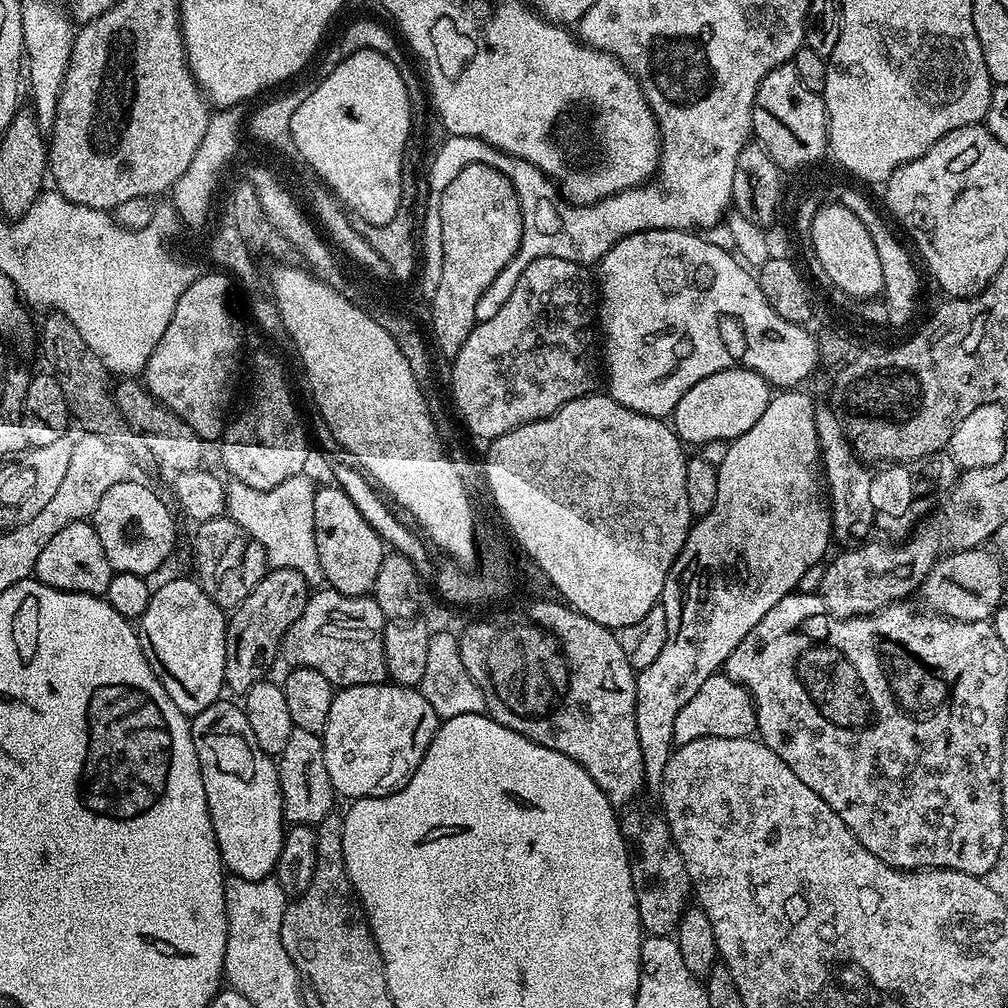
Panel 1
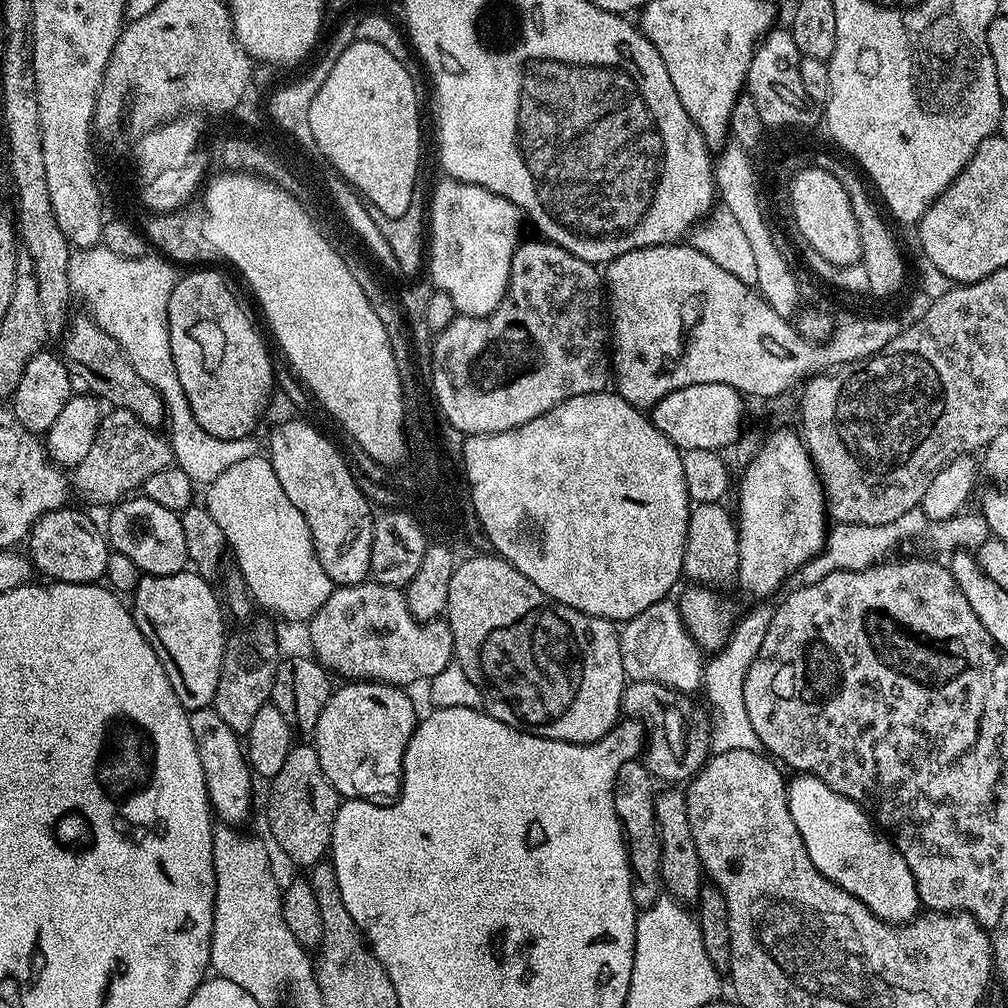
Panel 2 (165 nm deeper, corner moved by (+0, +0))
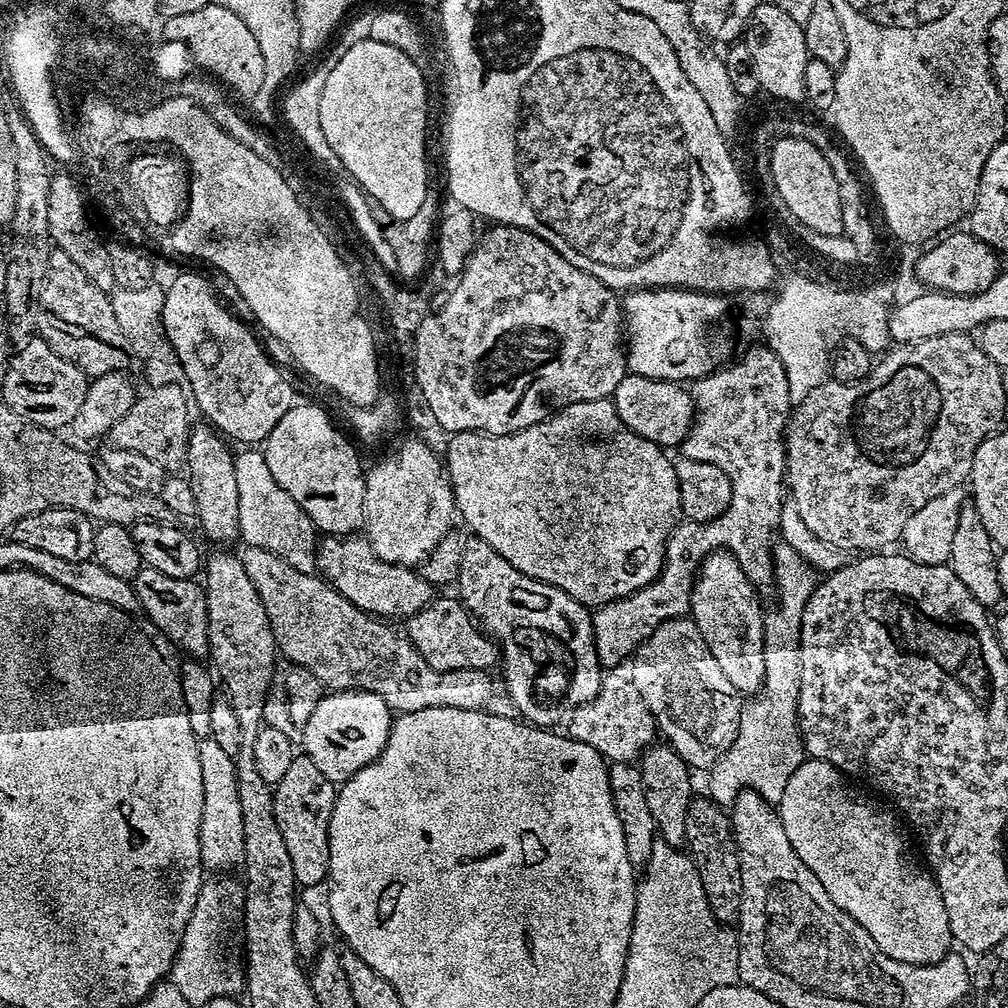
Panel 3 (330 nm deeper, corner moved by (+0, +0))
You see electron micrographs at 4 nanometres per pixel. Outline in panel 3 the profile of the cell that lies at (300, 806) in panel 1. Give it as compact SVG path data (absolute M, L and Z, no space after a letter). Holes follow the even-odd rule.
M298 754L290 762L282 782L274 785L272 801L274 818L278 818L278 830L286 842L286 851L290 853L290 866L294 866L294 878L297 885L320 884L329 879L330 846L328 831L336 805L337 785L307 756Z

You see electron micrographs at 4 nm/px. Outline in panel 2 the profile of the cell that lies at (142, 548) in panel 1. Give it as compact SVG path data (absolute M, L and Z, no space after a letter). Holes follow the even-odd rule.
M143 494L119 501L109 512L112 513L108 516L106 535L112 552L126 554L126 558L130 558L130 562L134 562L134 566L138 566L141 573L150 576L169 576L175 572L185 571L188 564L186 538L182 535L182 522L177 513L166 510L166 506L158 506L158 502L150 502Z

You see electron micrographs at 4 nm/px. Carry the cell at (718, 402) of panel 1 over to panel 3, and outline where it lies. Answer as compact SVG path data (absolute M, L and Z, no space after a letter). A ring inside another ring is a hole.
M626 374L618 382L614 403L620 420L632 432L659 444L665 450L683 445L684 439L692 431L694 405L691 391L683 383L674 380L655 380Z

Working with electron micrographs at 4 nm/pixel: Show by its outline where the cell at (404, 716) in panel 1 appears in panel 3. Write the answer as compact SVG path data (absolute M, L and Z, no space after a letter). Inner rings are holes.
M336 690L321 695L302 733L303 751L318 766L318 770L326 774L326 778L333 782L343 782L367 764L372 764L382 754L388 735L392 733L393 719L393 709L373 692Z

